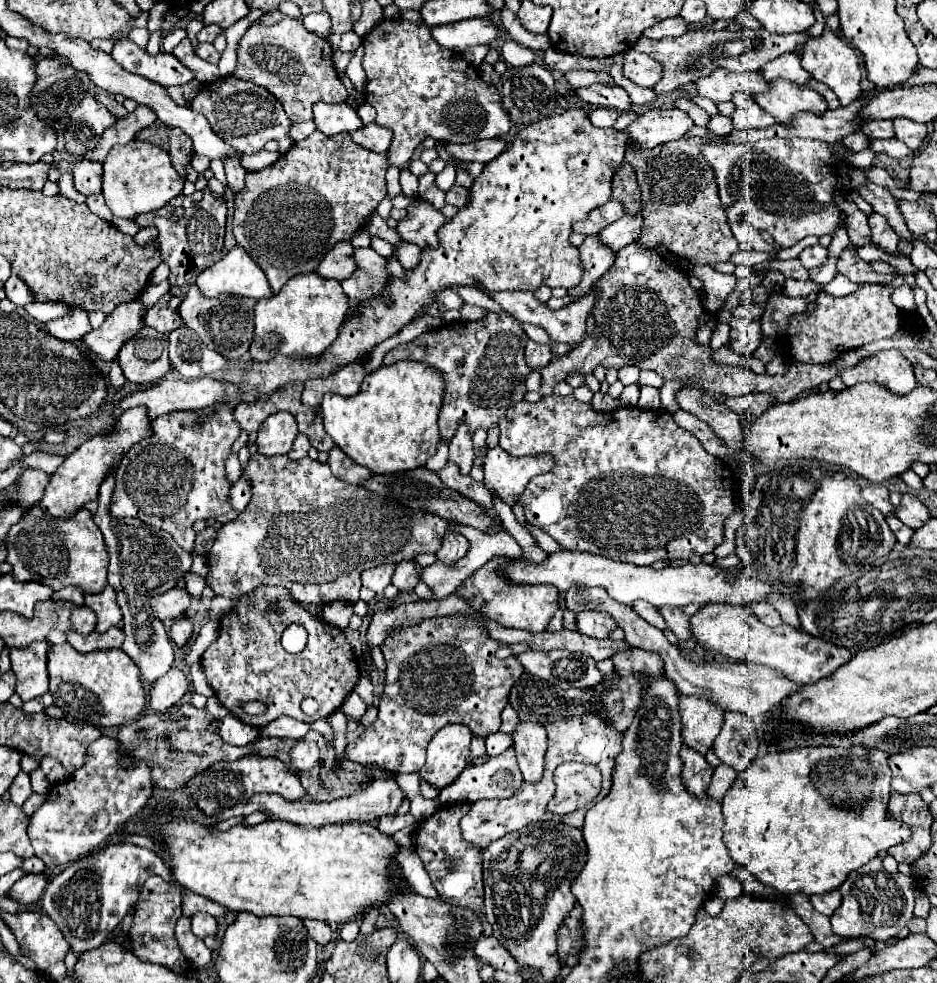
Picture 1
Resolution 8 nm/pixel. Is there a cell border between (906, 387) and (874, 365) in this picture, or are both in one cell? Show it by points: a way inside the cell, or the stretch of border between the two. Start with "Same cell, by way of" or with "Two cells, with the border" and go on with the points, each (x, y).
Same cell, by way of (890, 374)

